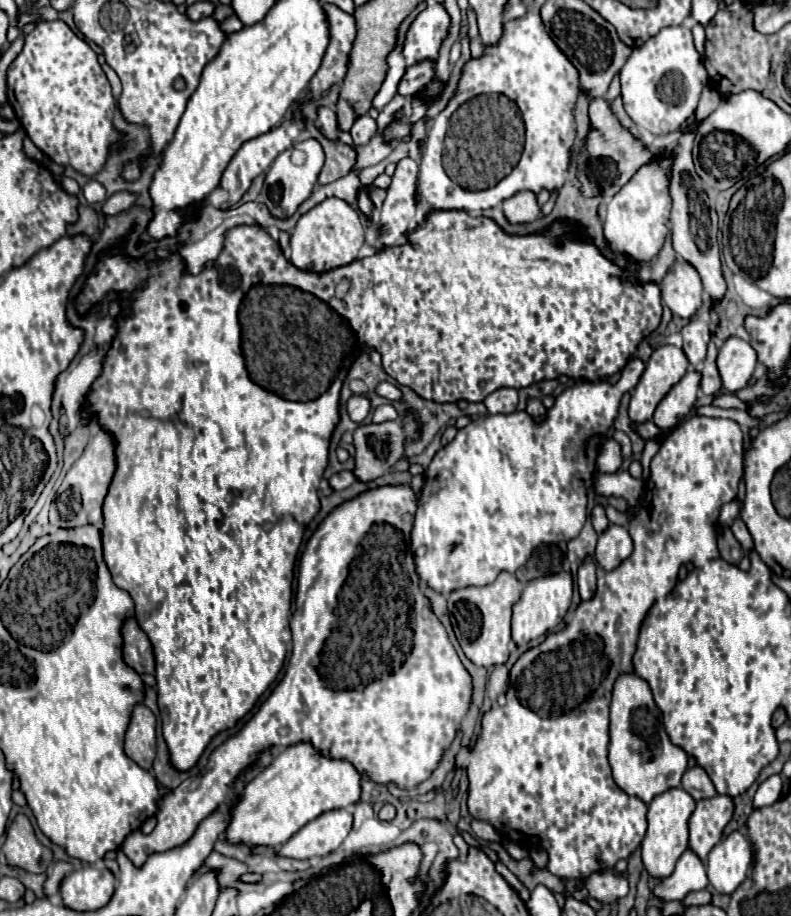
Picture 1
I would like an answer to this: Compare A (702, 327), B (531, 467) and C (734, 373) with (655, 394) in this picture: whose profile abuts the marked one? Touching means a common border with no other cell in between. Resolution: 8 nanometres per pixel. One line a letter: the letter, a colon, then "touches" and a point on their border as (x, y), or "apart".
A: touches (686, 357)
B: touches (640, 377)
C: apart

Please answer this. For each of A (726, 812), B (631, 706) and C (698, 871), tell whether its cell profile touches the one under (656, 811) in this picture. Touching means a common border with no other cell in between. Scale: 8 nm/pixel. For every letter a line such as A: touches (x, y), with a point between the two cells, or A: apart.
A: touches (687, 825)
B: touches (663, 792)
C: touches (675, 865)

